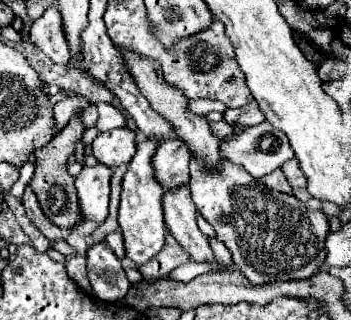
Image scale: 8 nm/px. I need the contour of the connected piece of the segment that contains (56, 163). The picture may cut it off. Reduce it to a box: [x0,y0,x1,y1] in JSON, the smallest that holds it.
[30,109,86,229]

